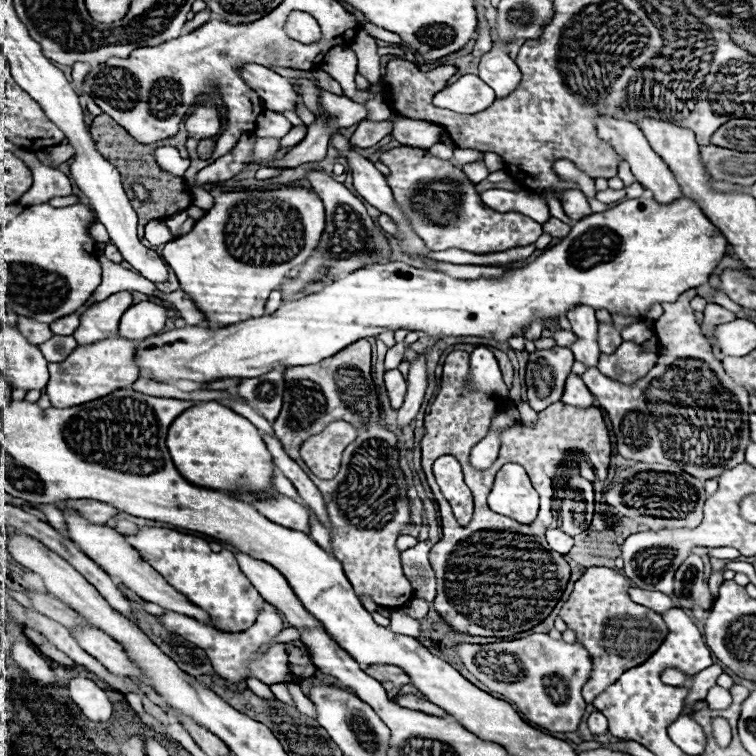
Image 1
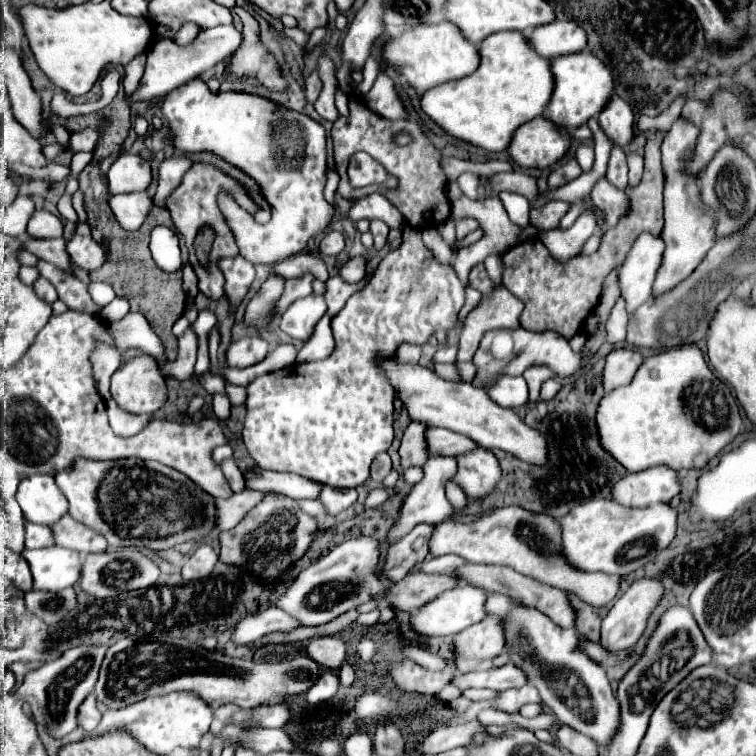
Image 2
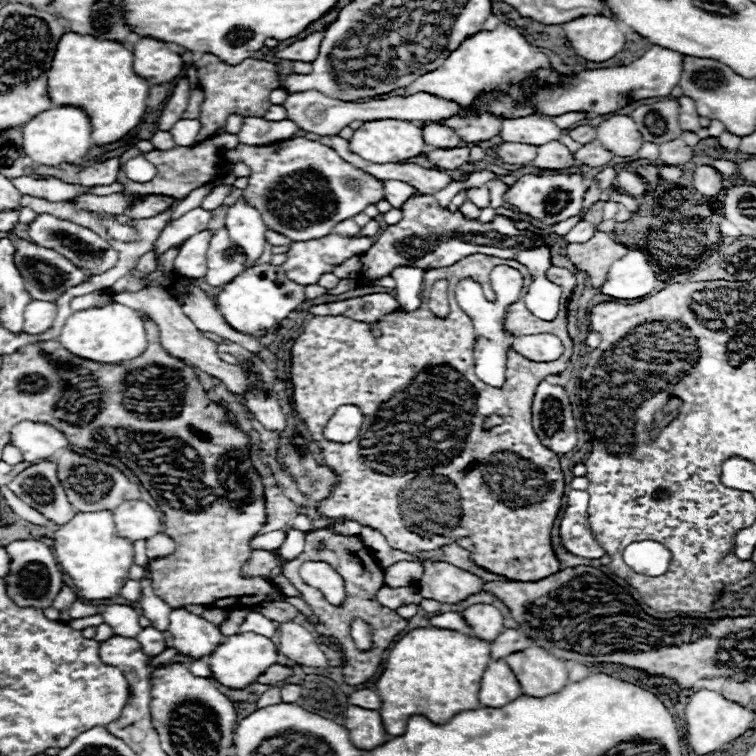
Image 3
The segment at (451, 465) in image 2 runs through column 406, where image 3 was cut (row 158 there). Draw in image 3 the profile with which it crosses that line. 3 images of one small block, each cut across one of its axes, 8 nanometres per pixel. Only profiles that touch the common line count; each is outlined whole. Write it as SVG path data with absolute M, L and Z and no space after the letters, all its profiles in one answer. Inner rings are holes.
M502 142L496 148L496 158L504 164L518 164L518 166L526 166L534 160L536 156L536 148L528 146L528 144L518 144L518 142Z

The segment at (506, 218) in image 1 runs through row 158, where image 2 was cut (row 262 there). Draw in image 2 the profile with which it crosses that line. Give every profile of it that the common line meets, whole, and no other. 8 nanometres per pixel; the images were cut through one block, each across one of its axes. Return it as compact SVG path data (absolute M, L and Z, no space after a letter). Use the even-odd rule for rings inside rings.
M406 226L400 248L388 252L370 282L352 294L340 314L332 318L336 346L328 360L290 364L282 370L264 374L246 386L248 400L242 438L254 462L260 468L302 474L304 478L326 486L356 488L364 484L376 454L386 452L392 444L394 392L392 386L388 386L388 378L380 374L380 358L394 356L404 342L422 346L436 330L454 330L458 312L466 300L464 290L466 286L460 282L454 266L442 266L432 258L430 250L418 250L418 230Z

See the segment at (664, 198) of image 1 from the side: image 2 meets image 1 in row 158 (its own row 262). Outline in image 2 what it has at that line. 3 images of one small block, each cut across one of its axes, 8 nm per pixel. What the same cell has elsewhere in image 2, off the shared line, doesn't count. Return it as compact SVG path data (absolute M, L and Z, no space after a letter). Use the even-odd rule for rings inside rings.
M640 234L632 250L626 254L626 260L620 268L618 282L622 298L626 300L626 310L632 314L640 304L652 296L652 284L660 268L664 254L664 240L654 234Z

